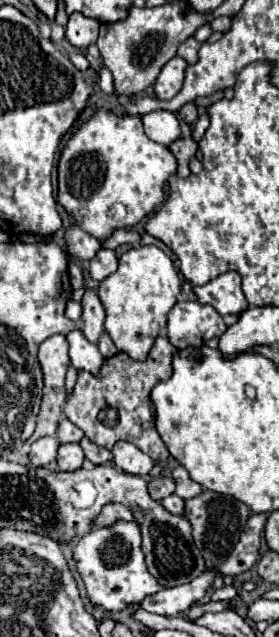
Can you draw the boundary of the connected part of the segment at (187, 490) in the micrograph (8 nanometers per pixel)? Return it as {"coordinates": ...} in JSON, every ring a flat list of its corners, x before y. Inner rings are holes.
{"coordinates":[[176,466,174,472,172,472,172,478,176,480,176,494,178,494,180,498,184,498,184,500,194,498,194,496,198,496,198,494,202,492,202,486,196,484,196,482,188,476,188,472,186,472,184,466]]}

